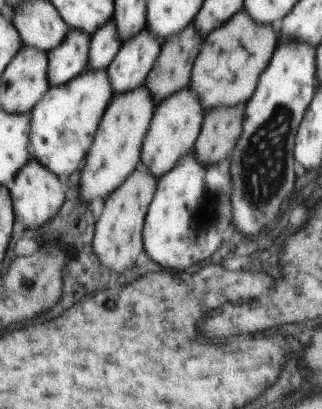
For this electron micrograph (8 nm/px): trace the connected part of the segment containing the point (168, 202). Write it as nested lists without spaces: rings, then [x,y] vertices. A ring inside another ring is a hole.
[[[191,152],[179,159],[173,170],[159,178],[157,195],[147,213],[143,230],[147,257],[151,257],[155,263],[159,263],[163,269],[169,269],[169,271],[185,271],[193,263],[207,259],[221,245],[221,233],[229,229],[233,213],[230,195],[231,175],[229,175],[228,158],[211,165],[203,165],[195,161],[195,155]]]

